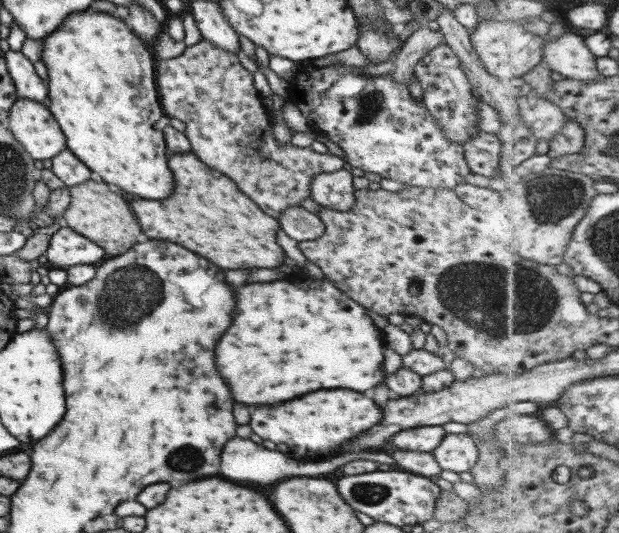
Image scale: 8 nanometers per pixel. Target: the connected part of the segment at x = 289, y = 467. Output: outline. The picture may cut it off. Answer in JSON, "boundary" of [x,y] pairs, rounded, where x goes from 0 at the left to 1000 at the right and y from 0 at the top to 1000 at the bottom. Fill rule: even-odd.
{"boundary":[[[378,820],[372,827],[365,827],[365,835],[359,839],[359,850],[355,850],[355,880],[352,887],[368,895],[368,899],[378,899],[378,902],[407,902],[407,906],[423,906],[423,910],[433,910],[433,906],[443,906],[449,899],[459,899],[459,895],[511,895],[511,891],[523,891],[523,887],[536,887],[536,880],[543,884],[546,876],[553,876],[556,869],[565,865],[565,857],[570,861],[588,861],[604,865],[612,871],[637,872],[640,880],[651,884],[648,876],[640,876],[637,861],[620,850],[596,850],[582,848],[583,852],[565,854],[546,854],[533,865],[520,865],[520,869],[478,869],[472,861],[462,861],[456,850],[446,850],[446,846],[433,846],[401,824],[388,824],[388,820]]]}

